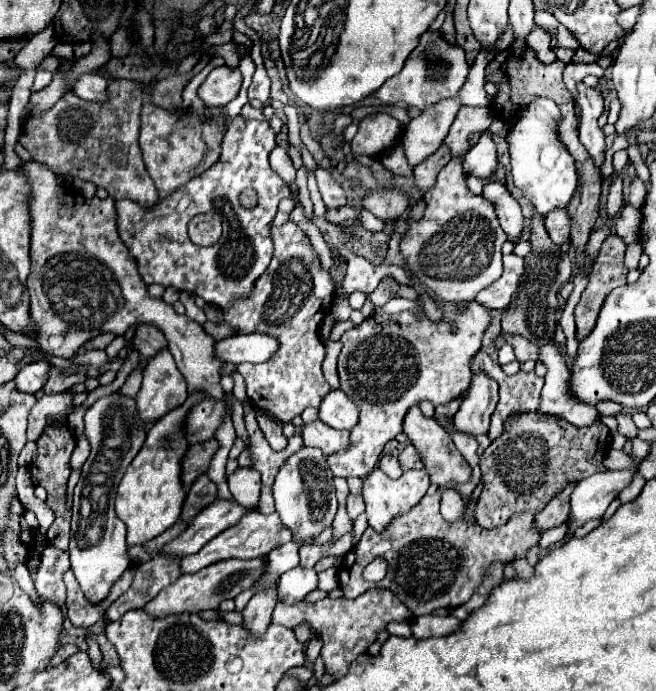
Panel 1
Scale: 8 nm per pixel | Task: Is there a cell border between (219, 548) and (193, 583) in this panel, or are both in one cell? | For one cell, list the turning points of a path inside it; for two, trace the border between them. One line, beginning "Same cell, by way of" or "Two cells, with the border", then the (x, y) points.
Two cells, with the border (182, 575), (199, 572), (202, 568), (207, 568), (212, 564), (216, 564), (216, 562), (224, 560), (253, 560), (259, 557), (267, 557)

